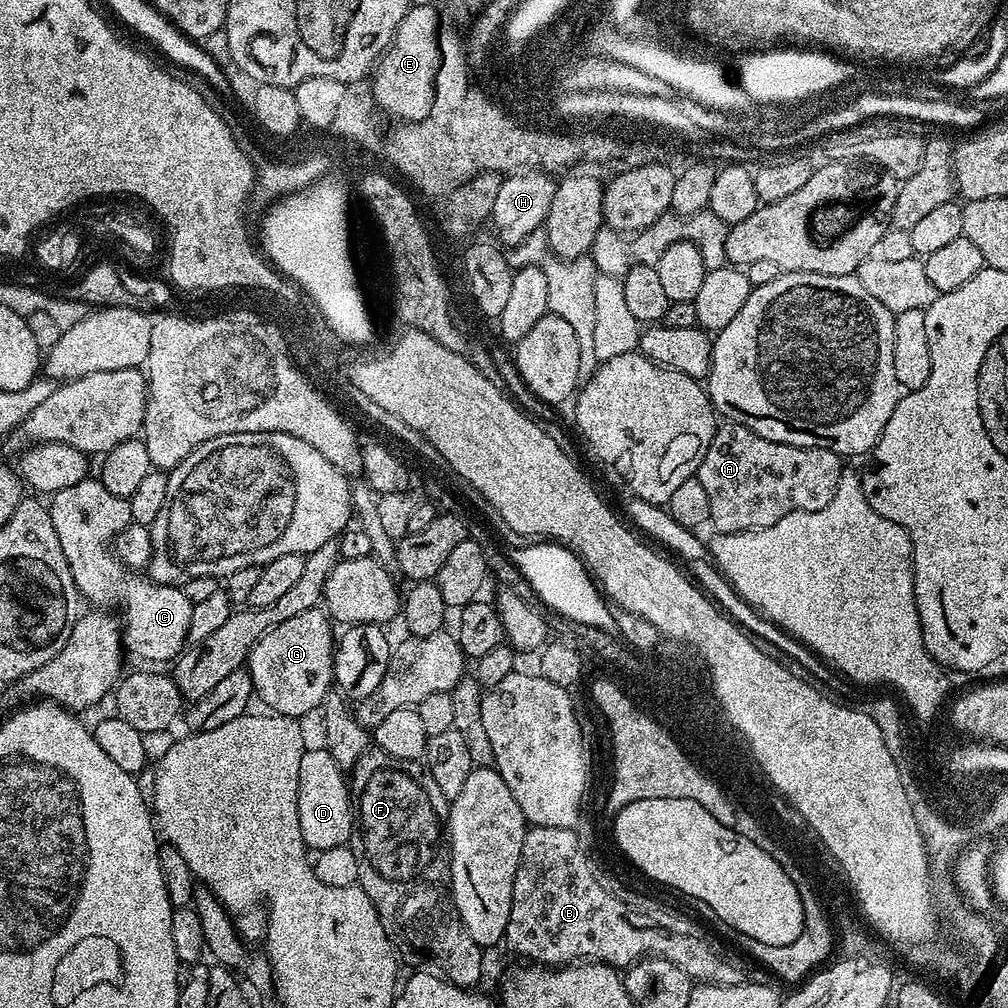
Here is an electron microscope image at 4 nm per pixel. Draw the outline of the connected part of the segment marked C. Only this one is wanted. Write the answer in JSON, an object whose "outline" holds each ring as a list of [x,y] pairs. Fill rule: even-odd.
{"outline":[[[89,478],[78,482],[78,486],[66,486],[66,490],[51,493],[48,513],[81,597],[100,610],[112,610],[115,604],[124,604],[122,644],[127,655],[129,652],[140,660],[175,661],[188,644],[193,604],[186,598],[183,587],[157,584],[125,568],[112,551],[116,533],[132,523],[127,499],[110,494],[99,478]]]}

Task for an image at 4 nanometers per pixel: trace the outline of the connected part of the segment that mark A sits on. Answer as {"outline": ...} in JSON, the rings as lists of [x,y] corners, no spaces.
{"outline":[[[724,422],[717,427],[714,438],[710,438],[710,446],[698,466],[695,478],[702,482],[710,502],[708,524],[716,527],[715,531],[720,534],[738,534],[774,526],[774,522],[782,522],[786,514],[813,512],[822,510],[822,506],[830,506],[830,498],[834,498],[845,470],[845,461],[830,450],[770,442],[770,438],[762,438],[762,434],[754,434],[754,430],[746,426]]]}

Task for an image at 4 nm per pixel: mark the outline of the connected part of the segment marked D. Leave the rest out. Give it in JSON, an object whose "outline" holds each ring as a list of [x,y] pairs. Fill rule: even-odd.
{"outline":[[[305,747],[302,762],[298,762],[298,826],[302,830],[305,849],[317,853],[322,850],[330,850],[333,846],[348,844],[352,838],[353,823],[354,813],[352,811],[350,784],[345,773],[341,772],[334,762],[334,758],[330,758],[327,747]]]}

